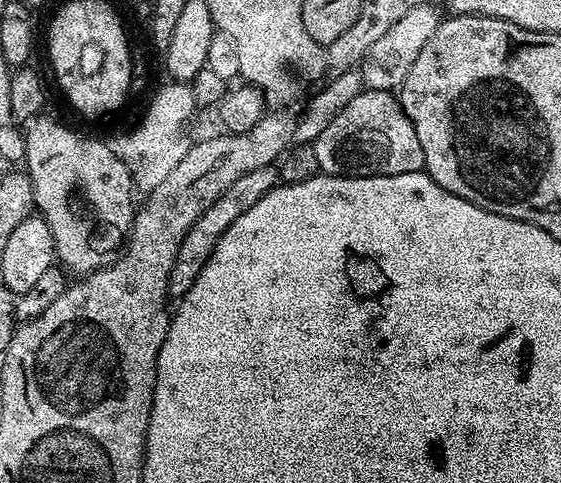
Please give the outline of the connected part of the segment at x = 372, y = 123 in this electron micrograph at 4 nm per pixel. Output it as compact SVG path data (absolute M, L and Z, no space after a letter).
M361 91L312 146L326 176L394 176L420 172L425 167L419 134L392 91Z

